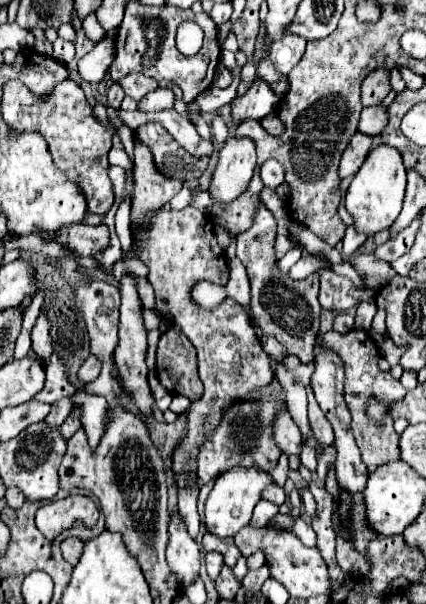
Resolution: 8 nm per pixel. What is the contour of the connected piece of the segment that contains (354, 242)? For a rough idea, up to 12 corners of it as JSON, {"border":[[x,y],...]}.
{"border":[[346,228],[342,240],[342,256],[350,258],[366,238],[356,234],[354,228]]}

